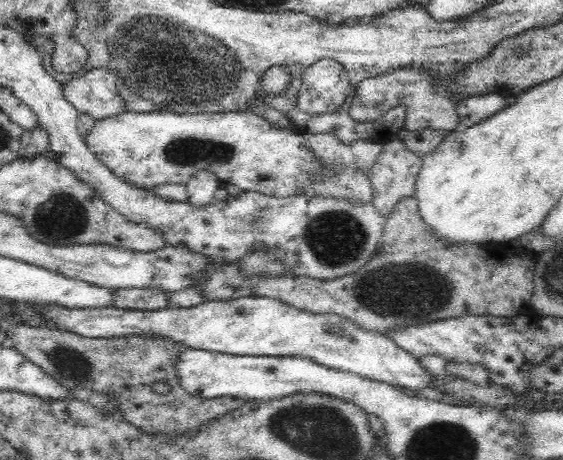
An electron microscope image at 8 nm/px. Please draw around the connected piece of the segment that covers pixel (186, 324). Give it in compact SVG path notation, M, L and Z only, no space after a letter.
M239 297L230 301L207 301L192 308L174 308L168 306L154 311L129 310L117 307L100 309L67 309L55 305L38 305L38 310L56 326L57 329L69 331L87 338L120 339L123 337L153 337L169 339L179 343L185 348L200 351L220 352L233 356L270 356L270 357L303 357L325 368L341 372L353 373L363 378L382 382L393 386L402 386L404 391L414 393L429 384L435 384L445 394L455 396L457 400L476 400L475 404L490 407L496 410L503 408L520 408L515 402L521 395L515 395L509 388L499 387L493 383L475 385L465 379L451 379L450 381L437 381L431 378L429 372L411 355L403 350L393 339L377 332L367 331L347 319L337 315L321 315L296 309L283 301L267 297Z

